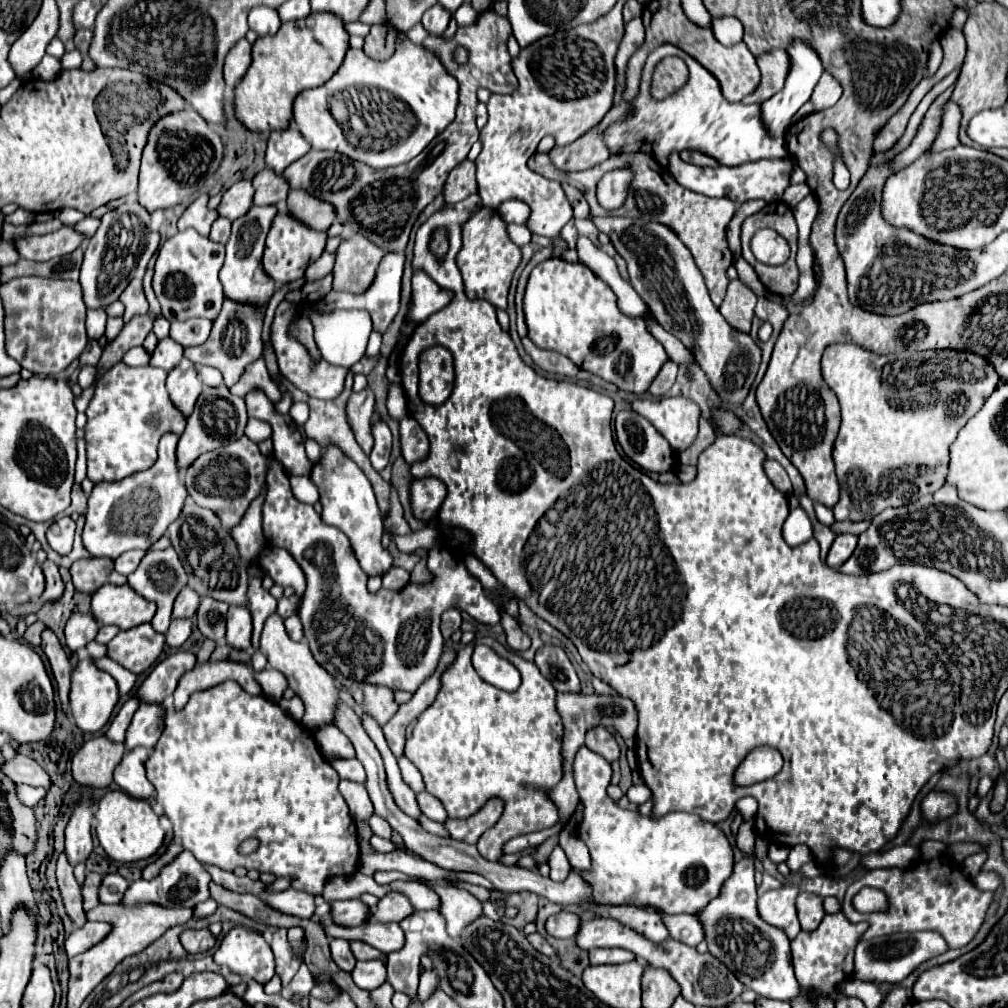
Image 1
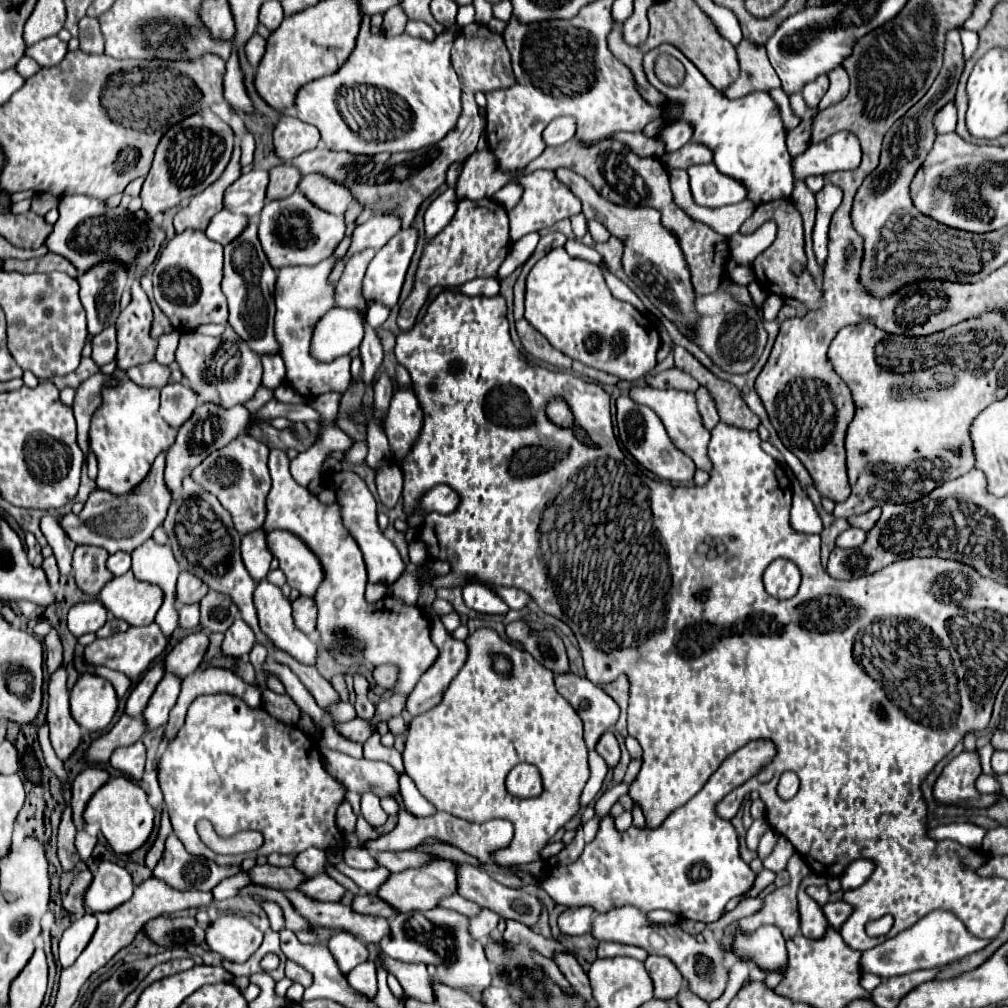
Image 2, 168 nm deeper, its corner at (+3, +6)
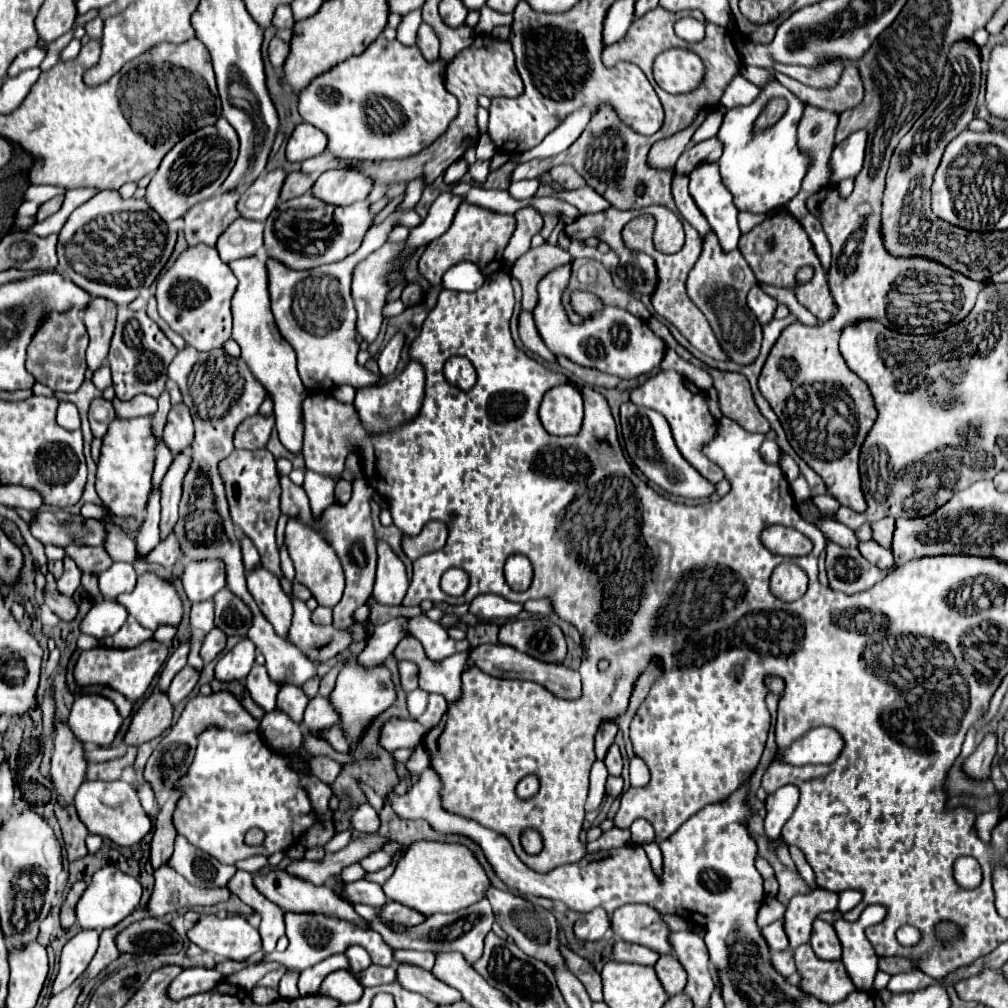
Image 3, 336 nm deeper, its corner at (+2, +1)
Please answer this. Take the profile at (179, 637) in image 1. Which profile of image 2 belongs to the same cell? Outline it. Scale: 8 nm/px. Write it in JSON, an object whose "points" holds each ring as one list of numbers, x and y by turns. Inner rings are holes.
{"points":[[194,603,194,605,184,605,180,611,178,611,178,615,180,615,180,627,182,629,194,629,194,627,198,627,198,617,200,617,200,611,198,611,198,603]]}

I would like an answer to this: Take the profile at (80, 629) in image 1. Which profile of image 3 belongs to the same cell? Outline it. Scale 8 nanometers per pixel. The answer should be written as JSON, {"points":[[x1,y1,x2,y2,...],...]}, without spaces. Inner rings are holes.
{"points":[[99,600,83,618,81,632,101,640,105,636,113,636,125,624,125,620,127,620,125,606,111,600]]}

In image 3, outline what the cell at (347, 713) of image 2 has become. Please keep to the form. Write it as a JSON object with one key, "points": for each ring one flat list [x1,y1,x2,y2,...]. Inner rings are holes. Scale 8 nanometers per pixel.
{"points":[[315,696,309,706,305,708,305,716,303,716,303,728,307,732,319,732,319,730,325,730,329,726,335,726,339,720,337,712,333,710,331,702,323,696]]}

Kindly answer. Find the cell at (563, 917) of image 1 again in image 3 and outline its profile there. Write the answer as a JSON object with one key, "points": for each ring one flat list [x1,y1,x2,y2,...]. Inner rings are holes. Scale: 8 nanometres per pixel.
{"points":[[595,908,587,914,581,914,575,924,575,936,579,940,599,940,611,928,611,918,605,910]]}

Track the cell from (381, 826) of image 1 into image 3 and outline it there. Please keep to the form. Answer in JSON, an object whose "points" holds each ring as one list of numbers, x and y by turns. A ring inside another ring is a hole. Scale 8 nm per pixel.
{"points":[[369,802,355,804,351,812,351,828,365,834,375,834,379,830,379,816]]}

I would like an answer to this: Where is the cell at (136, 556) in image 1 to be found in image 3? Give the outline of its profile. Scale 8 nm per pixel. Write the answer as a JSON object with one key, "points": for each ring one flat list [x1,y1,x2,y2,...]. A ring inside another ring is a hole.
{"points":[[113,562,109,570,99,576,99,590,105,600,115,600,119,594,131,592,135,588,137,574,127,562]]}

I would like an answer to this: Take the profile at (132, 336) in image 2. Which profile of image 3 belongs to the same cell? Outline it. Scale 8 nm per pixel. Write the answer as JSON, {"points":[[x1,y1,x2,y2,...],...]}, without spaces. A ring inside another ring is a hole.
{"points":[[121,308,117,312,115,334,109,350,109,366,113,374,113,388,119,400,127,402,137,394,147,394,159,398,167,384,167,368,173,362,177,348,167,340,159,326,145,312,131,312]]}

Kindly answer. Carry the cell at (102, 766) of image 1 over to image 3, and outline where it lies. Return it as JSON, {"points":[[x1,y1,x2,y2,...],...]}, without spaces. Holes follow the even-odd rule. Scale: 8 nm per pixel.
{"points":[[153,692,137,710,125,736,127,746,141,746,157,736,161,736,173,720,173,704,167,692]]}

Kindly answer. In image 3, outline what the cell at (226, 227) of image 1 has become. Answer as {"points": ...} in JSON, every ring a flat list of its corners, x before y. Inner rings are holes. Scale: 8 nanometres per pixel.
{"points":[[237,218,219,238,217,252,225,264,237,260,255,256,263,248,263,224]]}

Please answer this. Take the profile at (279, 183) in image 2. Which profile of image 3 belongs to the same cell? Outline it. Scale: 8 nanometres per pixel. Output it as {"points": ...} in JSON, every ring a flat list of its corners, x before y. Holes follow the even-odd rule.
{"points":[[291,172,287,178,285,178,285,184,281,188,281,200,291,200,295,196,303,196,305,192,311,190,315,178,309,176,309,174,303,174,303,172]]}

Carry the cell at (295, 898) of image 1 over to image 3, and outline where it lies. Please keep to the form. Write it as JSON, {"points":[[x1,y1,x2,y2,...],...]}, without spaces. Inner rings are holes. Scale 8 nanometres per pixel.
{"points":[[369,880,345,884,343,890,349,896,349,902,361,902,361,904,375,906,375,908,381,908,381,906,385,906,385,902,389,902,389,898,381,890,381,886,375,882,369,882]]}

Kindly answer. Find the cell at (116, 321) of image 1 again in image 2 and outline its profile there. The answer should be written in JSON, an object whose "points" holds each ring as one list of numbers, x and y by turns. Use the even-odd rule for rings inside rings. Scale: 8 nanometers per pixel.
{"points":[[110,325,92,339,92,359,98,367,110,363,116,357,116,327]]}

